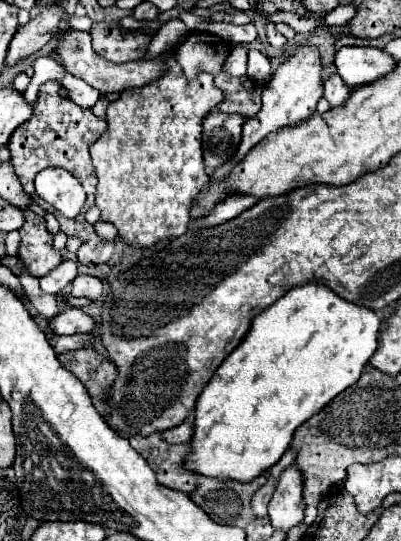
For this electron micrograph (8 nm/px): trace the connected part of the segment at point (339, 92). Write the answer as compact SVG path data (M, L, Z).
M332 74L326 82L324 82L324 98L332 104L332 106L342 106L348 102L350 98L350 88L342 82L342 78L338 78L338 74Z

